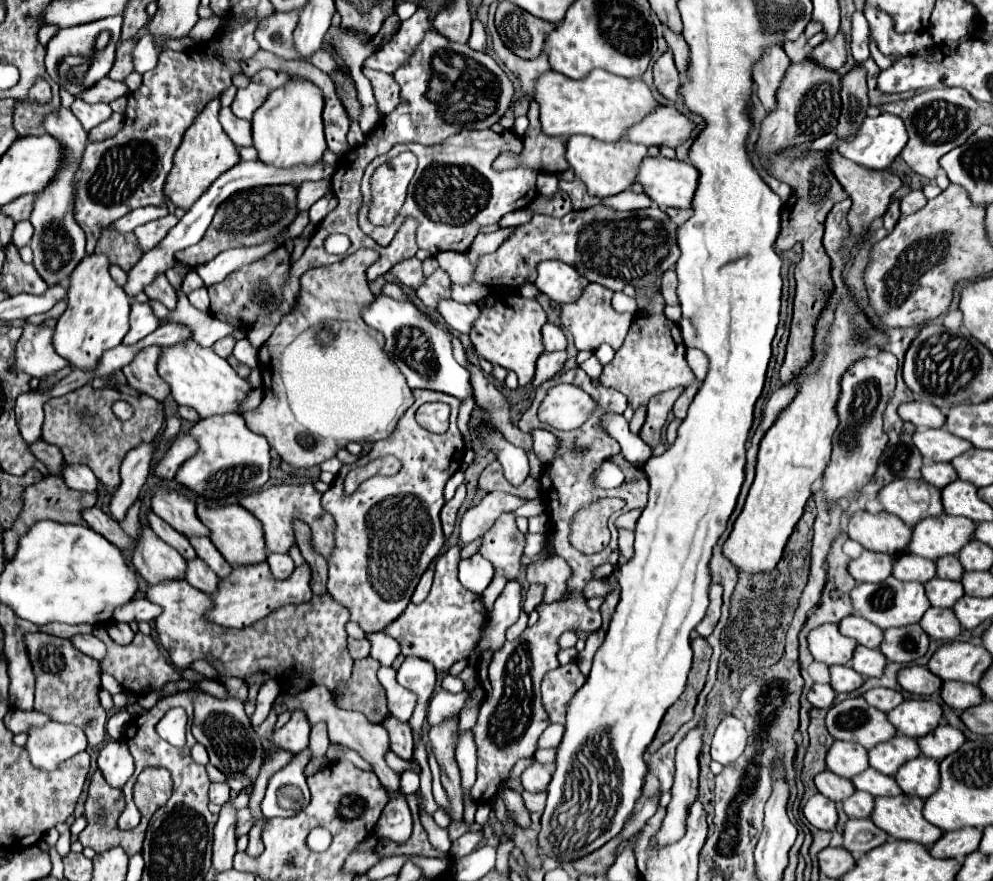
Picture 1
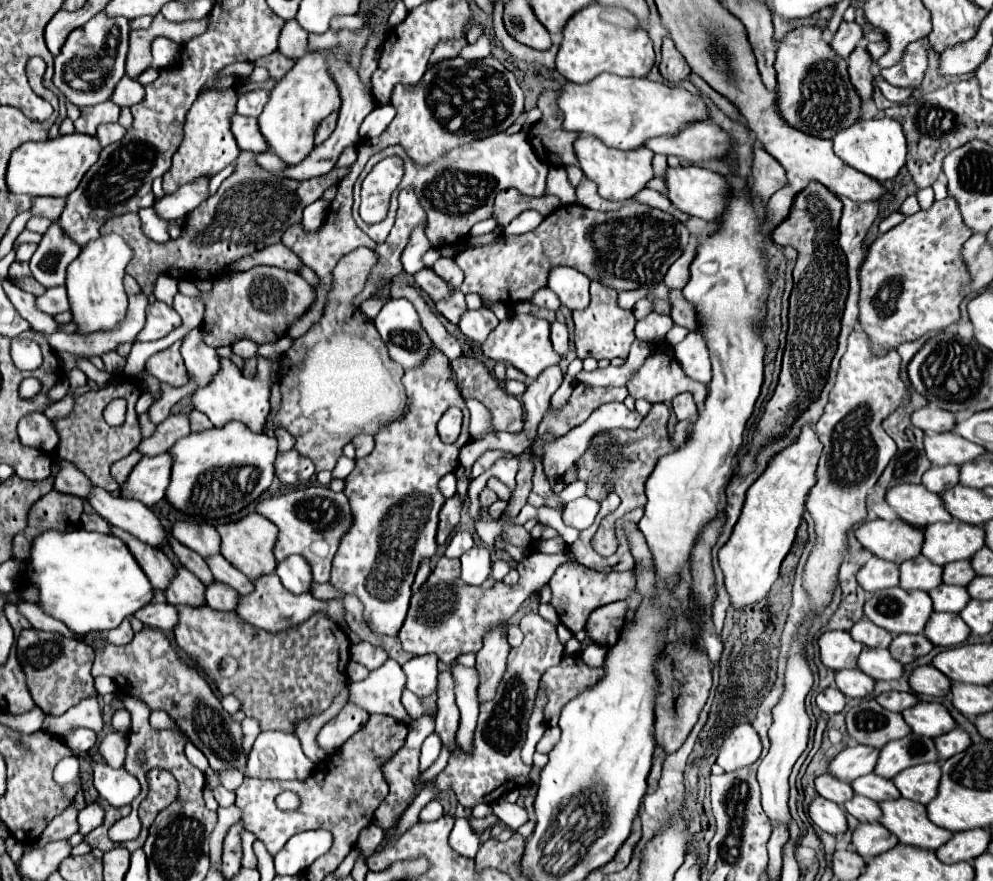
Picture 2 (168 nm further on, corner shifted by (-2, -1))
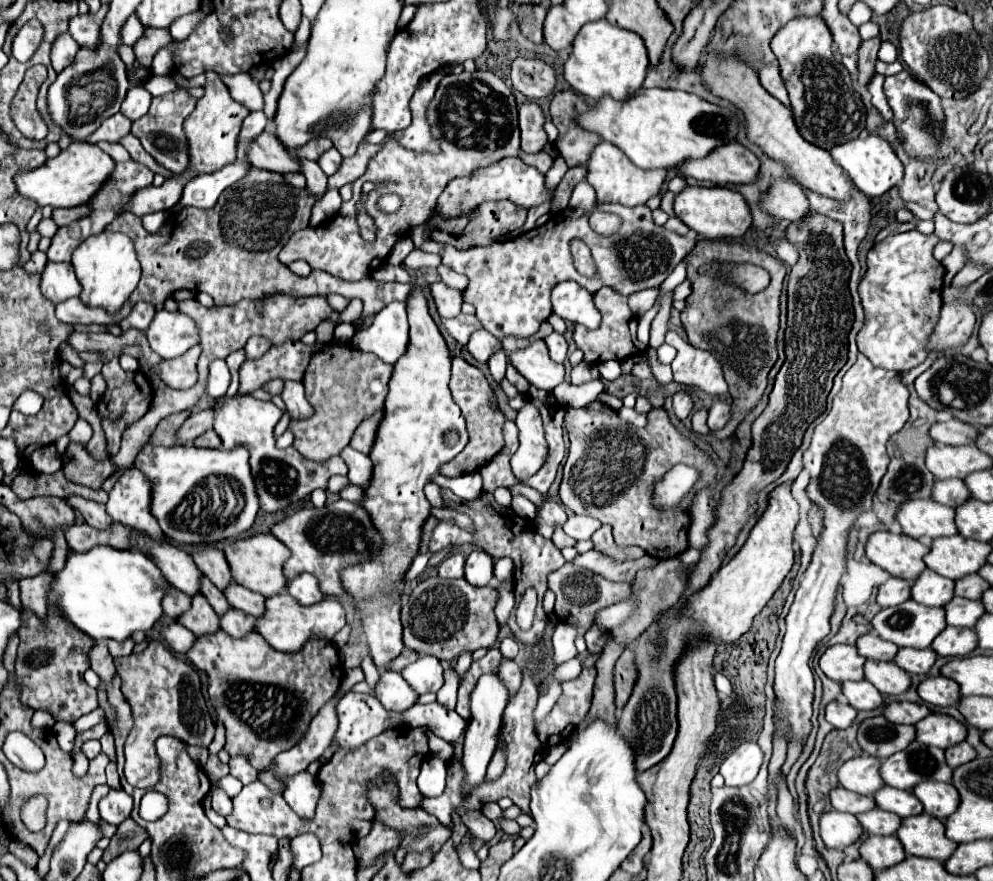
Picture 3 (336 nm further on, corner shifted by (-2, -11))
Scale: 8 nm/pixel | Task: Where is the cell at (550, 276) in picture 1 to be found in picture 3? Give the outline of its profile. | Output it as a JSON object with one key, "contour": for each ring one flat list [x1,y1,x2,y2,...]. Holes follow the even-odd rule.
{"contour":[[558,282,552,290,554,312,562,320,584,324,586,328,598,328,600,312,592,302,592,294,576,282]]}

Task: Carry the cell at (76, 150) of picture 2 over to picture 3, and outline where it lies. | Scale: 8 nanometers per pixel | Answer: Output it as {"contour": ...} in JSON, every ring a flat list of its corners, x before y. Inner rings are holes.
{"contour":[[72,142,66,150,62,150,56,158,46,160,42,166,34,170,22,170,16,174,14,182,18,192,24,198,34,200,38,206,52,206,52,208,74,208,86,204,90,196,102,186,102,180,114,170,114,160,102,152,96,144,88,142]]}

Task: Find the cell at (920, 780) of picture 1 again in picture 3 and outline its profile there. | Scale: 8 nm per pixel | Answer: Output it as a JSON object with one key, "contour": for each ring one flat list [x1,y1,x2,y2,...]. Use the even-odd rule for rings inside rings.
{"contour":[[924,780,912,788,912,794,922,802,926,814,938,816,940,820,944,820,946,816,950,816,950,812,954,812,954,808,958,808,958,792,954,792,952,784,946,782]]}

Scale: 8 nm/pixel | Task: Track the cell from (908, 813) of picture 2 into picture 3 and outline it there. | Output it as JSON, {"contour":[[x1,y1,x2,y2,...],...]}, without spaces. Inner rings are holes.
{"contour":[[926,812,902,818,896,836,902,842,906,854,912,854,912,856,946,862,950,854,956,850,956,844,948,840,944,834,942,820]]}

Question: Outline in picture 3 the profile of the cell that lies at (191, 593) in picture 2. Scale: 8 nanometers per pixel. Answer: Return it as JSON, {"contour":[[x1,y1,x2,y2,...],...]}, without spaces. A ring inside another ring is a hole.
{"contour":[[202,594,192,596,192,606,184,614,178,616,178,622,192,630,196,636,216,632,220,628,218,624,218,614,212,610,208,600]]}

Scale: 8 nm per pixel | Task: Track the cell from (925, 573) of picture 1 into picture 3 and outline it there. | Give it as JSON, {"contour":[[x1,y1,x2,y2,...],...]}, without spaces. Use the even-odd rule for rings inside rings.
{"contour":[[924,570,912,582,912,600,924,606,944,606,954,596,954,582,950,578,942,578,932,570]]}

